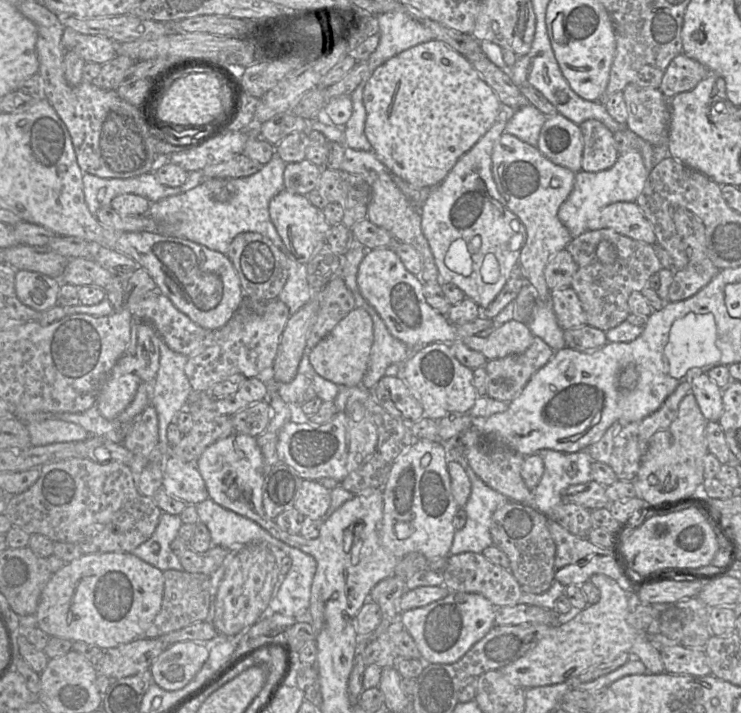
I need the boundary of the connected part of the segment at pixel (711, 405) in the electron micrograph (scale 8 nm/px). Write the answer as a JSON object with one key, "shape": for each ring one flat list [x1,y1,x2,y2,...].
{"shape":[[702,373,691,379,691,392,708,421,718,421,723,413,722,392,708,375]]}

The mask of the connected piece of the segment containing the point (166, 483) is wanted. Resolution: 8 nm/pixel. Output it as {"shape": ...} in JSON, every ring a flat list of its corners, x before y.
{"shape":[[168,456,164,462,162,488,187,505,197,505,209,498,205,482,195,463]]}

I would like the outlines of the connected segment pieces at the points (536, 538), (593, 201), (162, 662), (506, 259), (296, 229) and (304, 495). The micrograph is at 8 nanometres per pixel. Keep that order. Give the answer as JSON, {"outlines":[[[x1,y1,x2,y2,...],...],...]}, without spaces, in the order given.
{"outlines":[[[509,501,492,516,490,533,493,544,502,550,510,561,510,571,523,592,541,594,554,582,556,545,548,529,548,517,536,508]],[[630,148,620,154,614,166,599,172,579,171,575,174,574,187,558,210,558,218,569,230,572,238,587,231,604,228,600,214,603,208,616,202,635,201,643,190,649,170,639,151]],[[181,641,170,645,149,668,153,681,167,691,182,689,202,668,208,659,209,650,209,644,195,641]],[[501,103,489,131,458,160,420,208,422,232,429,243,440,280,455,284,481,309,486,309,507,283,527,239,524,224,508,208,492,173,494,145,505,133,514,112,513,108]],[[282,190,269,202,269,215,286,249,294,259,307,264,315,252,326,242,330,224,323,210,315,207,306,195]],[[305,479,302,482,300,495,294,504,302,515,312,520,324,517,331,504,331,490,316,480]]]}

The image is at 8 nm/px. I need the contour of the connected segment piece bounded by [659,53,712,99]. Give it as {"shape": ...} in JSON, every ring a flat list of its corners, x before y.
{"shape":[[681,53,669,63,659,86,665,97,693,89,701,80,712,73,697,60]]}

